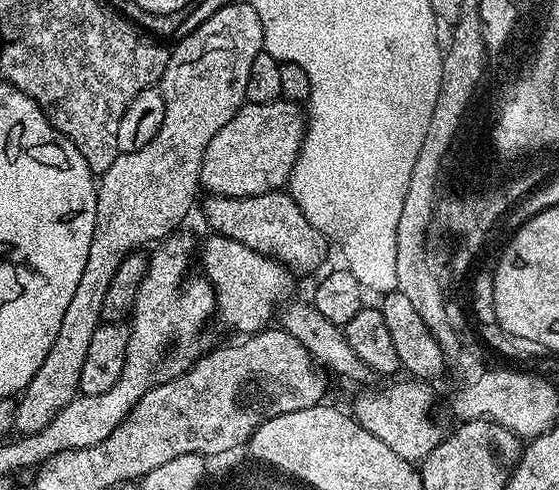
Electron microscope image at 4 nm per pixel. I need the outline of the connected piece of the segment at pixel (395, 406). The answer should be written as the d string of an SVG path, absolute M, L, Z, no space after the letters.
M405 380L406 382L394 382L387 390L374 390L371 394L362 394L355 400L356 417L361 426L368 428L368 432L372 432L372 436L380 436L380 440L384 440L384 444L388 444L388 448L392 448L392 452L396 452L396 456L404 456L404 460L421 464L432 452L432 448L436 448L442 441L443 431L438 431L436 423L430 419L430 413L434 410L434 394L426 387L427 383L422 380Z

